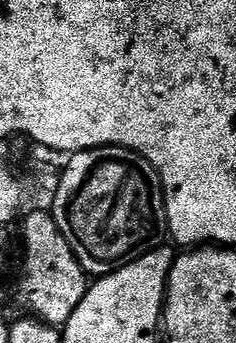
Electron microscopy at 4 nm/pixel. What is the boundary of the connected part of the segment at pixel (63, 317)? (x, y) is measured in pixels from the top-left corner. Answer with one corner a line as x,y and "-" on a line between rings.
52,212
24,214
21,225
21,237
25,240
25,266
21,269
21,282
17,285
17,301
38,321
47,325
64,327
75,315
75,307
83,303
85,293
91,281
85,269
75,259
71,243
59,231

